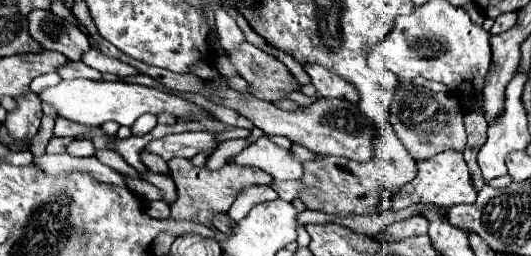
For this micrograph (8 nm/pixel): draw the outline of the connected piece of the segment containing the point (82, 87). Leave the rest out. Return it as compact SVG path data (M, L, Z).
M88 79L60 81L56 87L44 89L40 99L52 103L60 117L64 117L64 119L72 117L70 121L90 125L90 127L100 127L106 121L116 121L120 125L130 127L144 113L152 113L152 115L168 113L174 117L190 115L192 121L200 123L206 129L214 129L214 131L220 129L220 125L222 125L222 121L218 121L212 115L202 113L200 107L196 107L194 103L190 103L178 95L170 95L170 93L164 93L160 89L152 89L146 85L130 85L130 83L120 83L120 81L88 81Z

